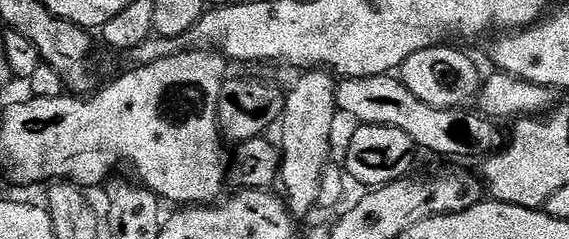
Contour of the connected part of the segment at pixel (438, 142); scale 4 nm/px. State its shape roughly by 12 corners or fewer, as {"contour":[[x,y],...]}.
{"contour":[[395,75],[344,78],[337,106],[357,125],[410,134],[436,156],[505,143],[499,123],[435,108]]}

